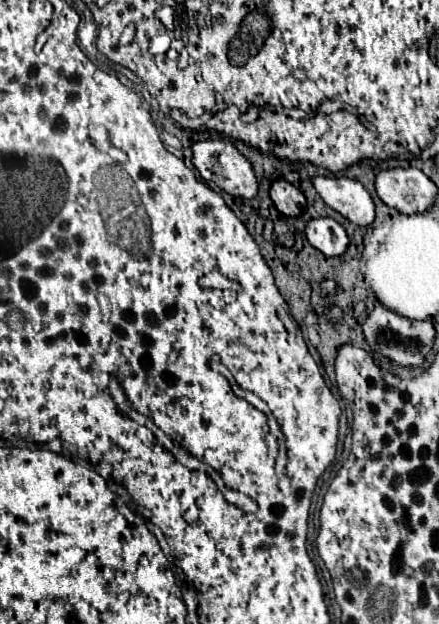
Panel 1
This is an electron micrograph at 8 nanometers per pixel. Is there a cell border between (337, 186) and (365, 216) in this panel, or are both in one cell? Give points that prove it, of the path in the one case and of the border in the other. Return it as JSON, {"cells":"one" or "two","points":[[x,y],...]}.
{"cells":"one","points":[[353,203]]}

